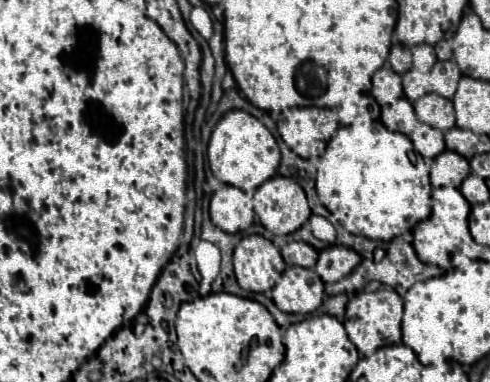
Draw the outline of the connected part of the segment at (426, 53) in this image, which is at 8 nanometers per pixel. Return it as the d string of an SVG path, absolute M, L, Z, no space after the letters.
M417 44L417 48L411 48L411 52L413 52L413 66L421 72L429 72L437 62L435 50L429 44Z

